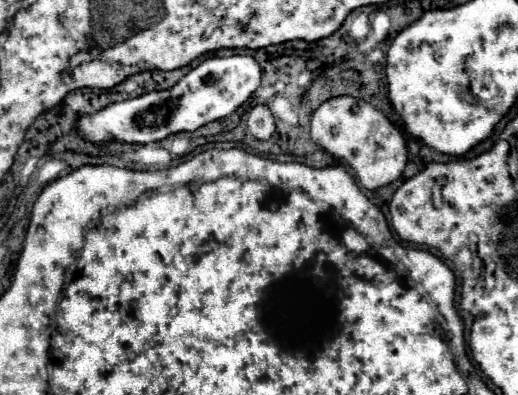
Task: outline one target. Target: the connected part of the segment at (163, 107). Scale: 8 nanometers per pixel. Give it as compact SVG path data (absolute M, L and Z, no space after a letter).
M248 54L234 56L210 56L204 58L194 70L178 80L176 86L162 92L148 92L132 100L114 102L96 114L78 118L76 132L94 144L104 144L108 140L130 142L130 144L150 144L160 142L176 132L194 132L196 128L220 120L232 114L240 104L244 104L250 94L260 86L262 68Z

